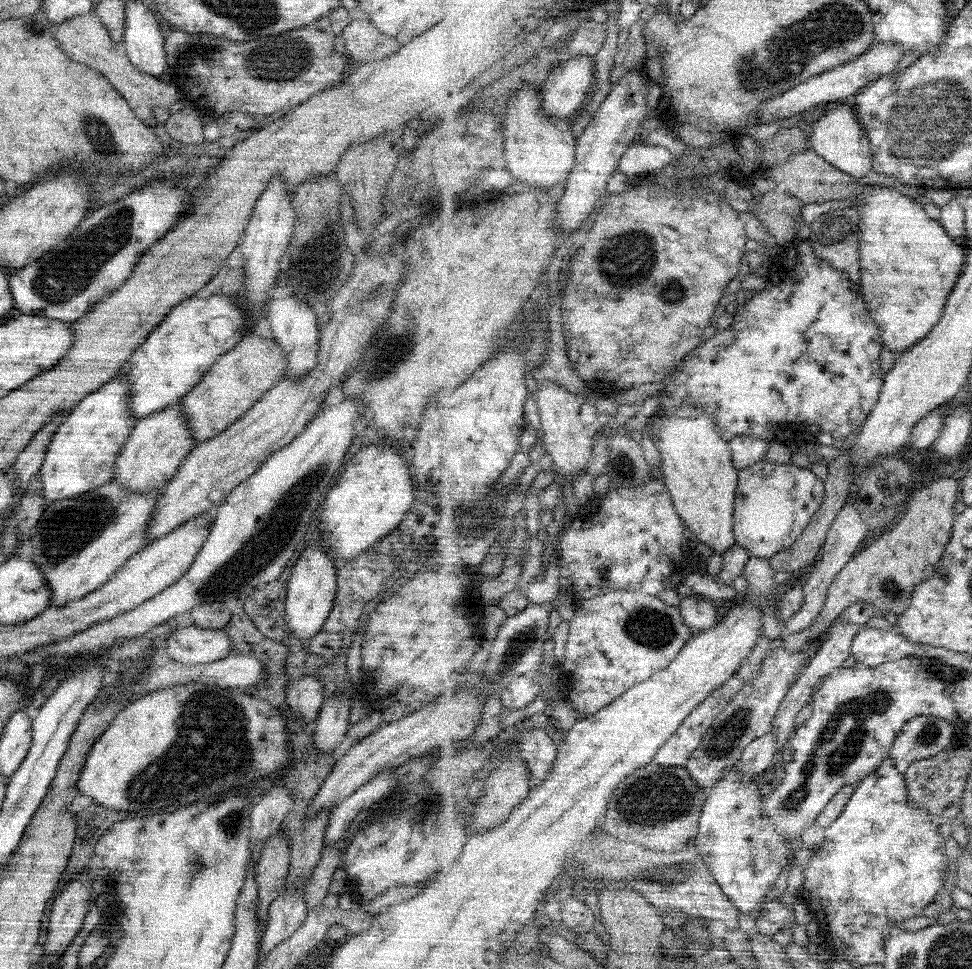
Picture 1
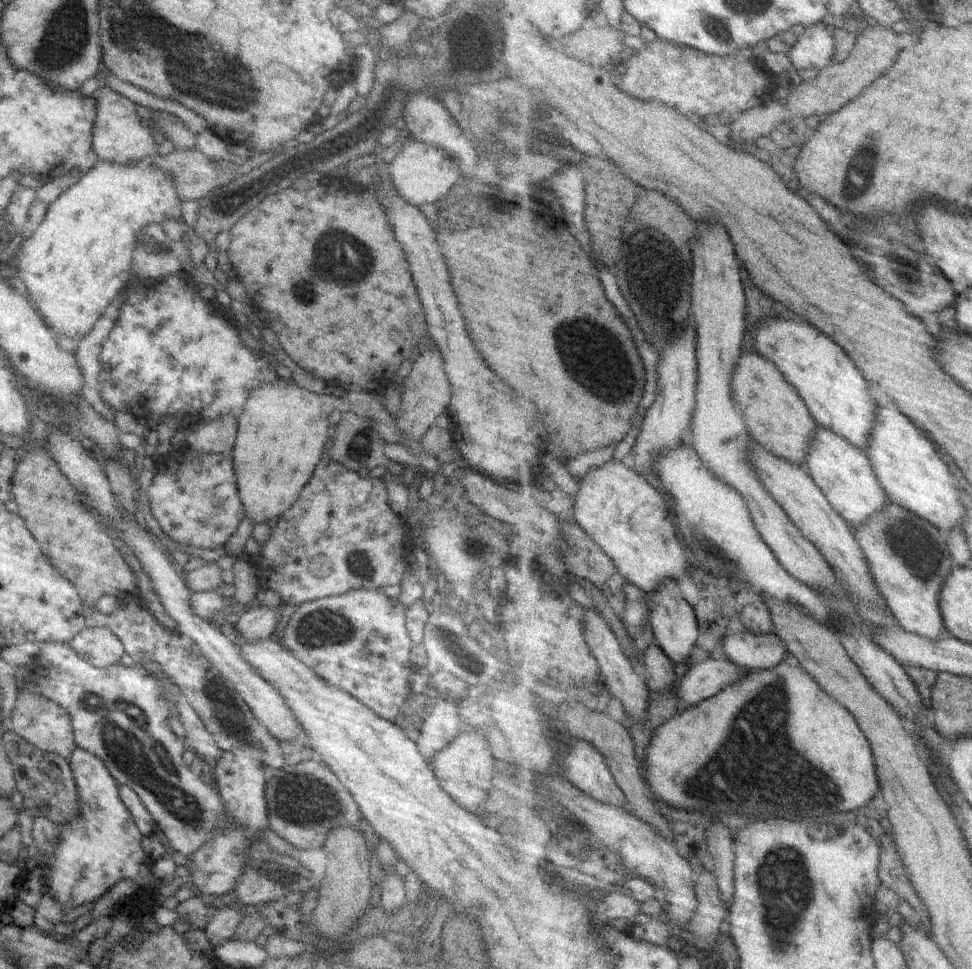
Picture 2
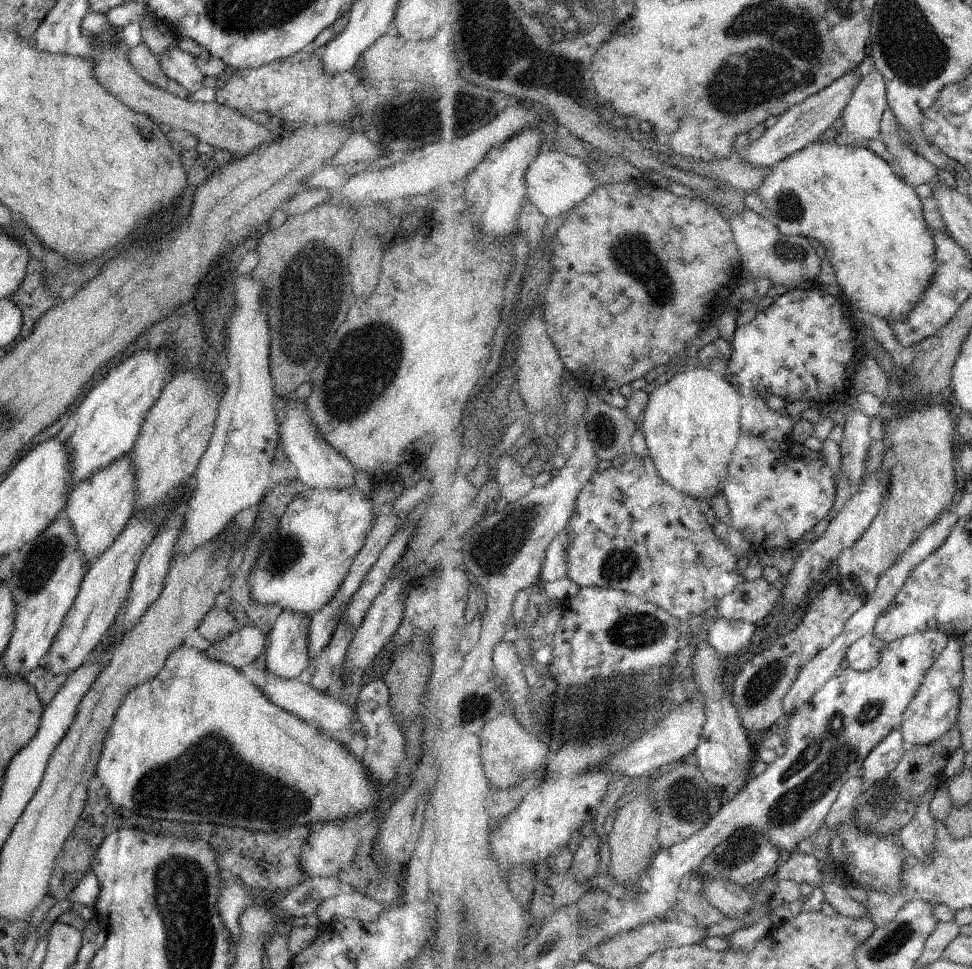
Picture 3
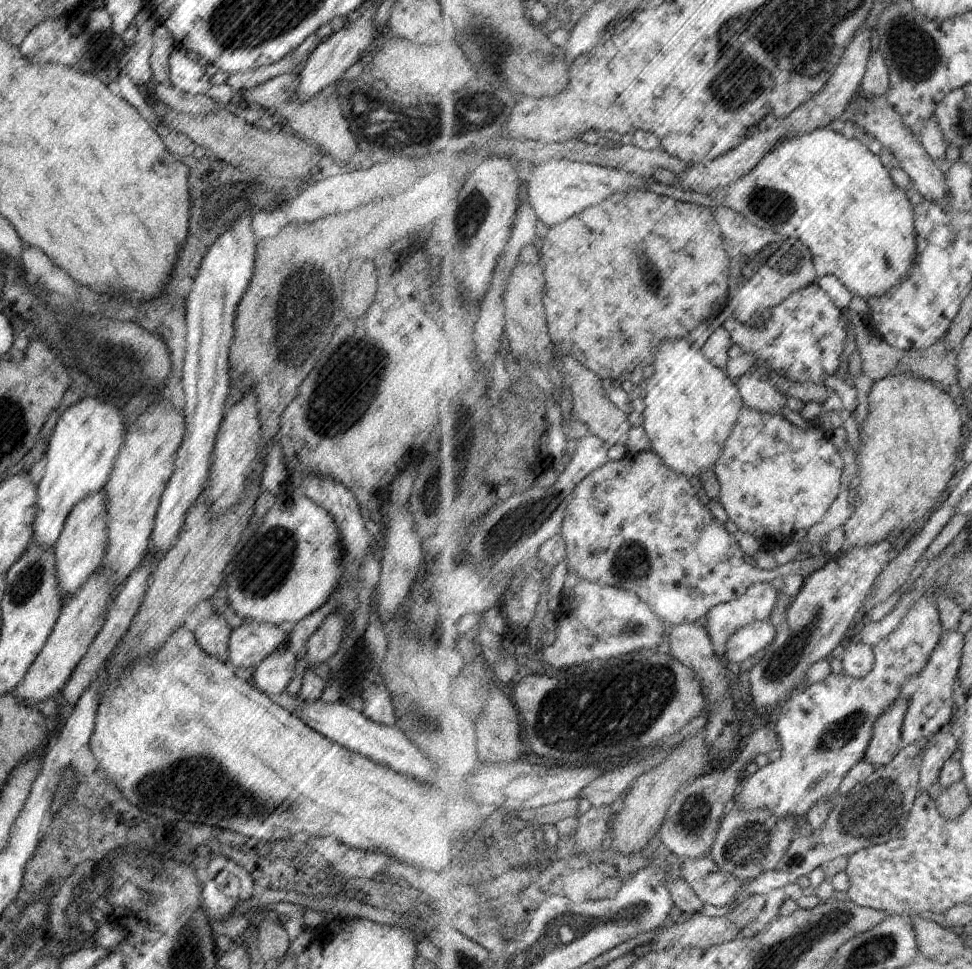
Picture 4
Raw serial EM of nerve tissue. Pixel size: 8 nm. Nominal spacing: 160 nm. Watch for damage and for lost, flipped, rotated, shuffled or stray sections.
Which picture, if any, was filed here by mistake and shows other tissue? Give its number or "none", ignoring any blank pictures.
none

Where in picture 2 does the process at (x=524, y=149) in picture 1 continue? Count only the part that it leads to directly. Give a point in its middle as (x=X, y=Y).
(x=420, y=174)

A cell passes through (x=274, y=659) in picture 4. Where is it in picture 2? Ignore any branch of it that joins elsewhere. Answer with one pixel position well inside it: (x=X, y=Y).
(x=674, y=624)

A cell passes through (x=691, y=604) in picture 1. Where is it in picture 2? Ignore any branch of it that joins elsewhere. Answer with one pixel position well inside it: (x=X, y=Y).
(x=260, y=623)

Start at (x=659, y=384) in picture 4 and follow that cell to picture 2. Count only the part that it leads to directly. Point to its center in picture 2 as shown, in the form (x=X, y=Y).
(x=280, y=433)

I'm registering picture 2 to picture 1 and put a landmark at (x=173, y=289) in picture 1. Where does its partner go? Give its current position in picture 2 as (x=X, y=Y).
(x=798, y=289)

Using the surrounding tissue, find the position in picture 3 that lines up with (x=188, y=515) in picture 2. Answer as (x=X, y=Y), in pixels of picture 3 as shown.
(x=783, y=515)

